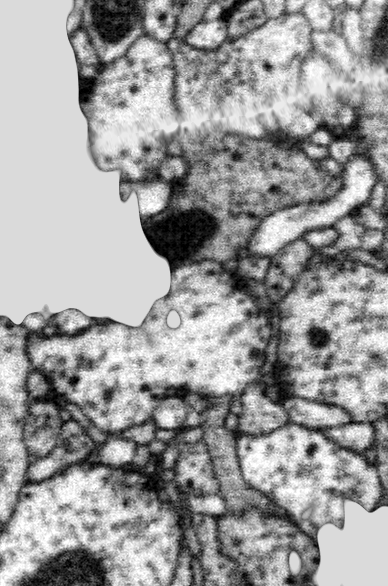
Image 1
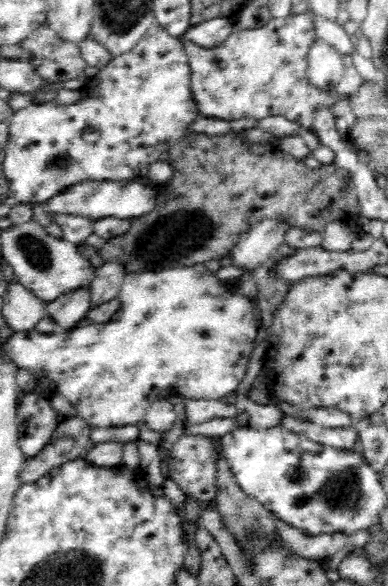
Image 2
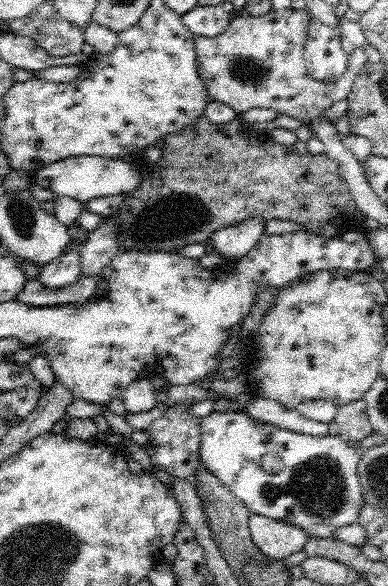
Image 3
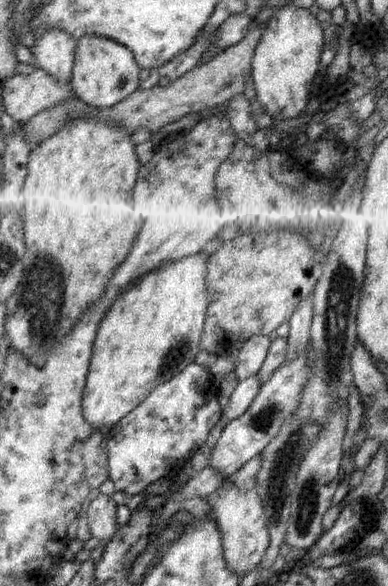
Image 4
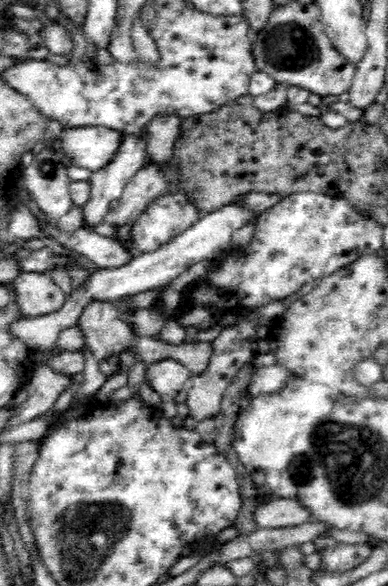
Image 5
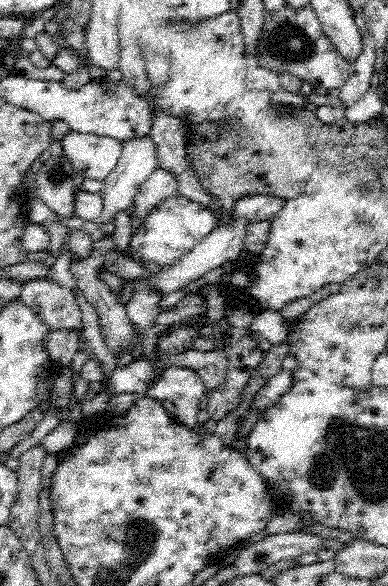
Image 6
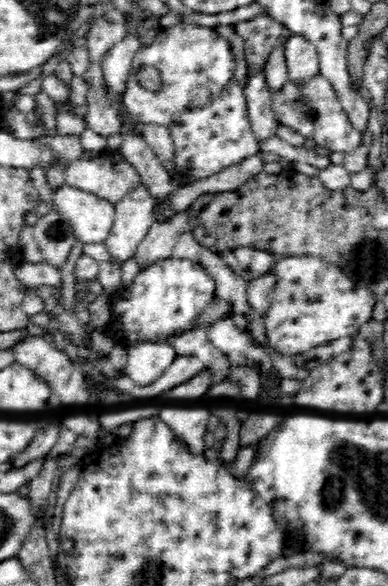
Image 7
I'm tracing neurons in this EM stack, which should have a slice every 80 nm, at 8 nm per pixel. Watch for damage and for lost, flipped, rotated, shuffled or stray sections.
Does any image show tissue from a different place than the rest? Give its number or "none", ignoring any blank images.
4

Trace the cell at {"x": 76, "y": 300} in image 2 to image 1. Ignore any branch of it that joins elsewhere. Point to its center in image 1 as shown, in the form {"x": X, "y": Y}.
{"x": 73, "y": 318}

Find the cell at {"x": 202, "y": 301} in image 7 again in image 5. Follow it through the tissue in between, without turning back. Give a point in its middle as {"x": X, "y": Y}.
{"x": 165, "y": 219}

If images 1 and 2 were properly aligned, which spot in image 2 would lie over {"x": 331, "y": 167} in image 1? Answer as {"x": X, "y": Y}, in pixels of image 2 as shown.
{"x": 322, "y": 170}

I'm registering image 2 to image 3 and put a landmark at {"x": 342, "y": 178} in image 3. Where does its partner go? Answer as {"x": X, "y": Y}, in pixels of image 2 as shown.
{"x": 348, "y": 184}

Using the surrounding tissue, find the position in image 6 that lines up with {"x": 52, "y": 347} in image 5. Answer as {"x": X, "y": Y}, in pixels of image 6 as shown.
{"x": 67, "y": 360}

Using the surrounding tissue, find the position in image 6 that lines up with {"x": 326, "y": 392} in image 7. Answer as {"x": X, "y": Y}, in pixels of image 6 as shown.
{"x": 326, "y": 332}

